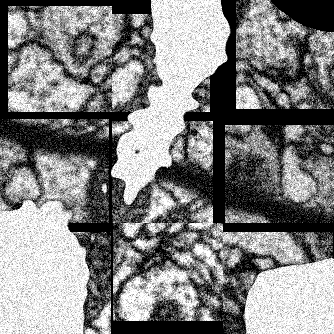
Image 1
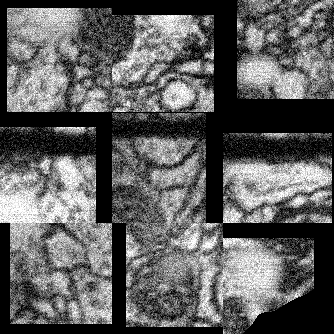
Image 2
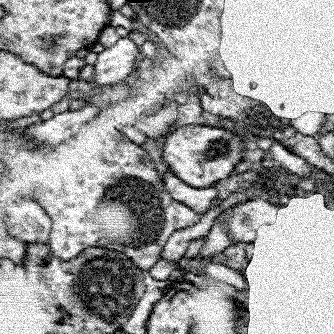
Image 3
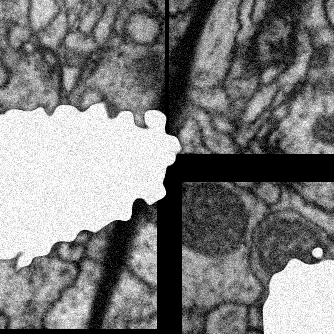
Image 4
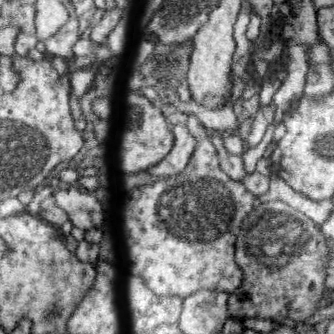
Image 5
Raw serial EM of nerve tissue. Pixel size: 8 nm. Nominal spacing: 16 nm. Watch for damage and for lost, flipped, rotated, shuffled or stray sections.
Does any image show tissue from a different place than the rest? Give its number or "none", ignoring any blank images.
none

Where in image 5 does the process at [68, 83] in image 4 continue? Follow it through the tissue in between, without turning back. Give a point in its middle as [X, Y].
[81, 82]

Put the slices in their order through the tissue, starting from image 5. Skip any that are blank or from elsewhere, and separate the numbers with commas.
5, 4, 3, 2, 1

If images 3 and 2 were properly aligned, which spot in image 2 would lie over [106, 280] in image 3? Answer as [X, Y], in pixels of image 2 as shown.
[161, 279]

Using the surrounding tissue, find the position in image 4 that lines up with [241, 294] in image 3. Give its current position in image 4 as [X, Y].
[287, 85]

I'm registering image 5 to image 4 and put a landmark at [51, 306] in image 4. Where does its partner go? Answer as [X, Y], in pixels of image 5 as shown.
[74, 309]

